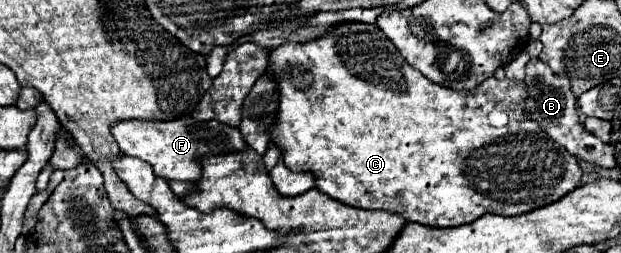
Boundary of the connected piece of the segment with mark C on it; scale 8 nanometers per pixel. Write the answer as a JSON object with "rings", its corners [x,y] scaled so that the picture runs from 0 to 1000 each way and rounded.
{"rings":[[[543,91],[510,154],[501,154],[491,170],[459,162],[456,178],[433,194],[433,257],[427,289],[443,320],[446,375],[449,375],[446,383],[449,431],[430,526],[436,534],[436,557],[452,589],[452,621],[459,652],[469,676],[501,676],[510,708],[510,747],[556,810],[578,818],[578,826],[617,826],[626,842],[639,842],[652,874],[668,874],[668,881],[691,889],[691,897],[739,897],[749,881],[762,881],[781,842],[839,850],[839,842],[858,834],[865,818],[874,818],[874,810],[884,810],[903,787],[910,763],[923,755],[932,731],[936,668],[929,652],[929,628],[916,613],[910,589],[903,589],[894,557],[884,557],[884,542],[878,542],[878,526],[865,510],[865,486],[845,462],[842,391],[849,368],[845,368],[842,320],[823,320],[823,312],[800,320],[797,304],[787,304],[781,328],[768,336],[762,360],[752,360],[752,368],[726,360],[723,344],[710,344],[691,320],[688,304],[681,304],[671,273],[665,273],[639,209],[639,194],[633,194],[633,170],[614,130],[614,115],[607,115],[607,99]]]}

